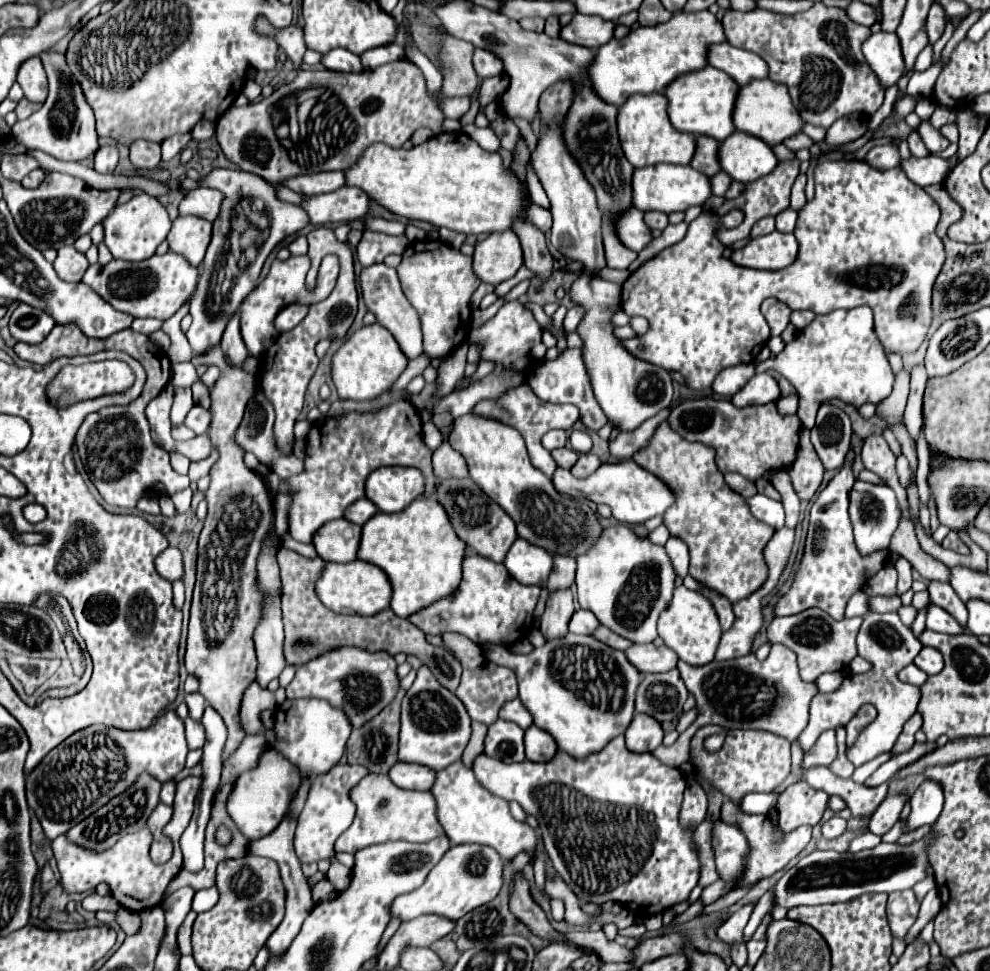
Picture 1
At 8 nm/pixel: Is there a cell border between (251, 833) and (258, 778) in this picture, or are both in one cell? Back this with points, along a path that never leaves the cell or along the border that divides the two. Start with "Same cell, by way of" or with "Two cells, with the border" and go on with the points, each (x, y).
Same cell, by way of (253, 806)

